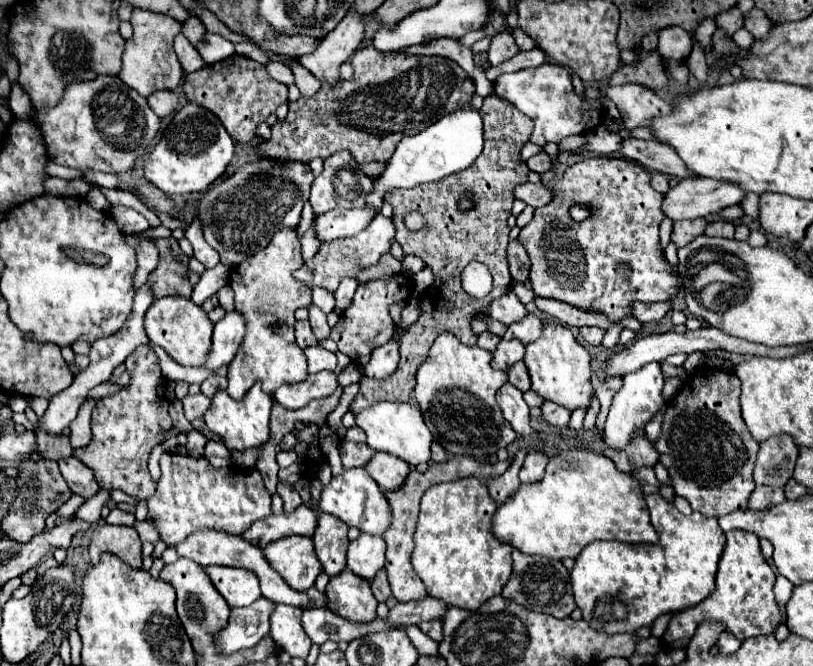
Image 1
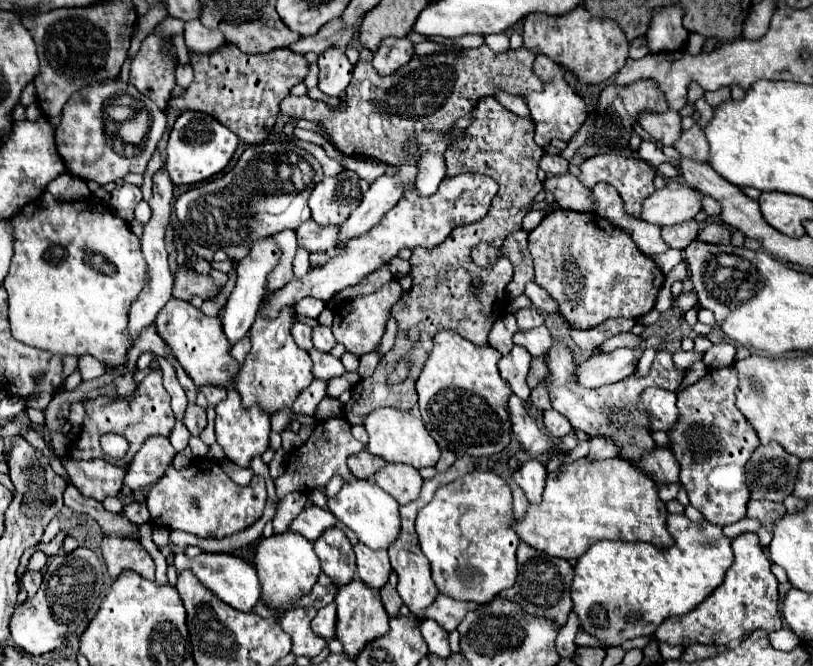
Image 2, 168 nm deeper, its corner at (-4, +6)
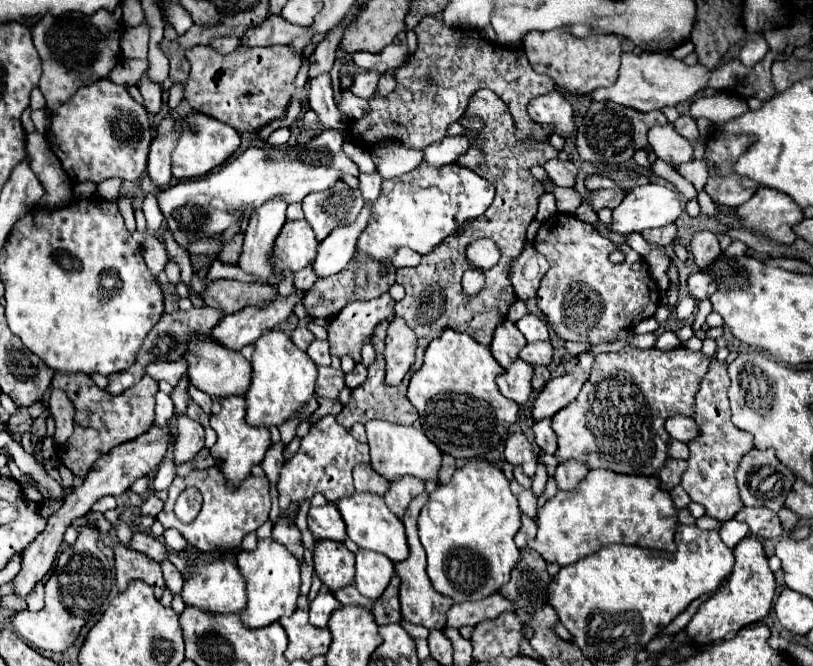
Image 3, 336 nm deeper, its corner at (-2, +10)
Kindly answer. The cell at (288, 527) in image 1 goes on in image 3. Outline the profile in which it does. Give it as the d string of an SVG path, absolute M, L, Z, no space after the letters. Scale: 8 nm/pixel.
M334 504L326 506L312 506L308 512L308 528L314 534L314 538L330 538L336 542L346 540L346 528L342 516L338 516L338 510Z

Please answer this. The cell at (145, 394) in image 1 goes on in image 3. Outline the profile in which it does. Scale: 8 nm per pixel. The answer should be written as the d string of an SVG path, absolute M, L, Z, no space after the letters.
M56 372L52 378L52 386L60 388L68 394L76 408L74 416L74 434L56 448L56 456L60 462L74 474L84 478L86 472L92 468L98 456L108 454L114 446L134 440L150 430L154 420L154 396L158 392L158 382L150 376L144 376L138 384L128 388L126 392L112 396L106 390L100 390L88 374L74 372L74 374L60 374Z

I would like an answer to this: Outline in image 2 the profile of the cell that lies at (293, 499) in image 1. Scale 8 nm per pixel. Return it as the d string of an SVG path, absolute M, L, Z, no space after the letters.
M292 492L290 496L286 496L284 500L280 500L278 504L278 510L276 510L276 516L272 520L274 524L274 534L284 534L288 532L292 520L302 512L306 504L306 494L300 494L300 492Z

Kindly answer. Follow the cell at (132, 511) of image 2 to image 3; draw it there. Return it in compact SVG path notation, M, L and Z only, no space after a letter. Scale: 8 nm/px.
M150 494L150 496L142 502L142 506L140 506L140 512L142 512L144 516L156 516L160 510L162 510L162 500L160 500L156 494Z

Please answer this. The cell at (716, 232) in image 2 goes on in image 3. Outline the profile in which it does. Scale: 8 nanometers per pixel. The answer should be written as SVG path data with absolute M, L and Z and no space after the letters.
M708 230L696 232L690 242L690 248L692 248L698 268L706 268L706 264L710 264L710 260L714 260L714 256L718 256L718 252L722 252L718 246L716 234L708 232Z

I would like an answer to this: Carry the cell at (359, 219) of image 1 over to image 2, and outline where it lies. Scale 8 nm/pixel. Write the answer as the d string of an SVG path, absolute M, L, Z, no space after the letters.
M306 220L296 230L296 238L298 238L298 246L306 248L310 254L320 252L320 250L332 252L336 238L338 238L338 226L324 228L324 226L316 224L314 220Z

